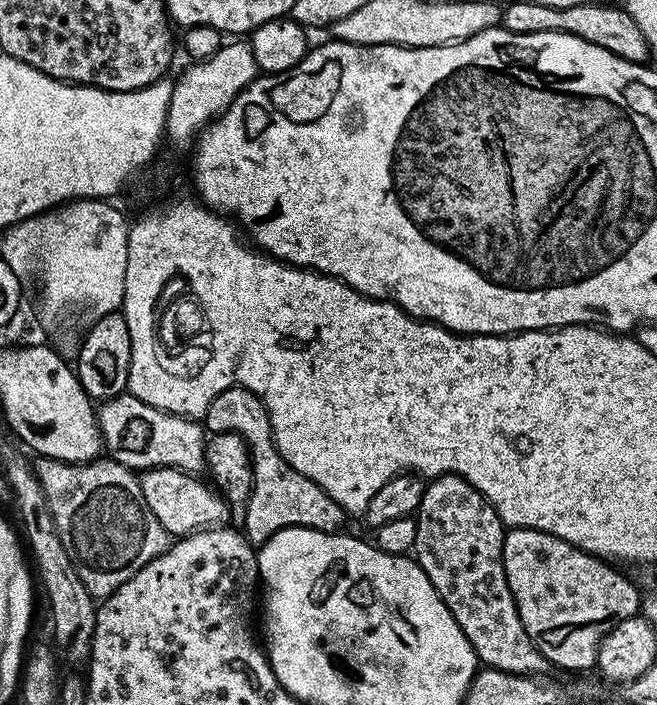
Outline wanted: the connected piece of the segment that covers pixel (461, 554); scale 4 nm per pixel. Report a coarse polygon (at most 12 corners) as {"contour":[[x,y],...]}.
{"contour":[[463,476],[425,485],[414,559],[481,665],[543,677],[506,525]]}

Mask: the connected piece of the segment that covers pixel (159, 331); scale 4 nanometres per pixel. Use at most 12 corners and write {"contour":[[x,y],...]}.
{"contour":[[187,273],[153,299],[162,374],[208,367],[214,322]]}

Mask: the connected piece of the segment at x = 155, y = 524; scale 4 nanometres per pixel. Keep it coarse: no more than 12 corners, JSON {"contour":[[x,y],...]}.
{"contour":[[40,458],[57,534],[93,598],[168,549],[133,469]]}

